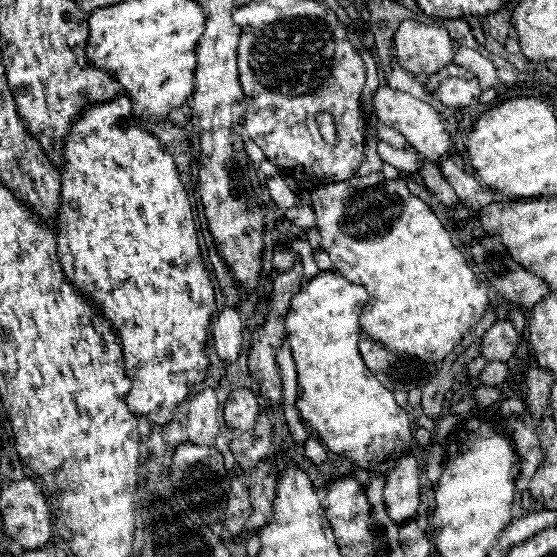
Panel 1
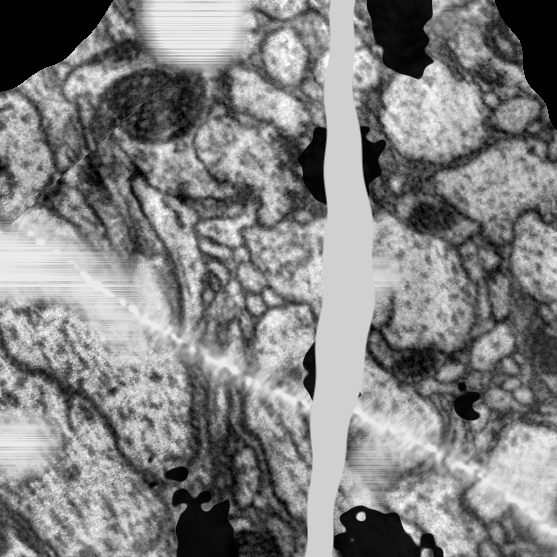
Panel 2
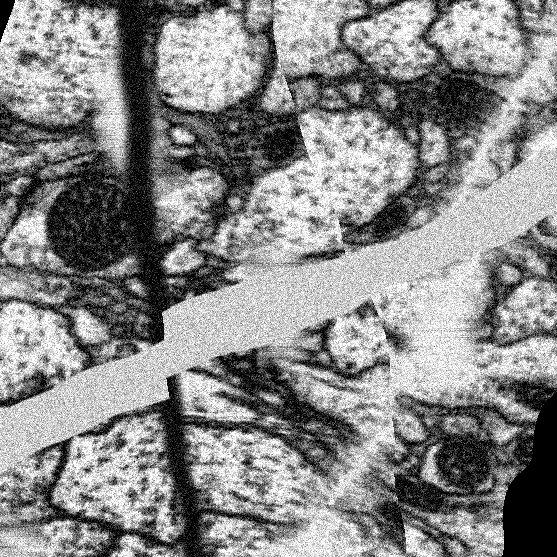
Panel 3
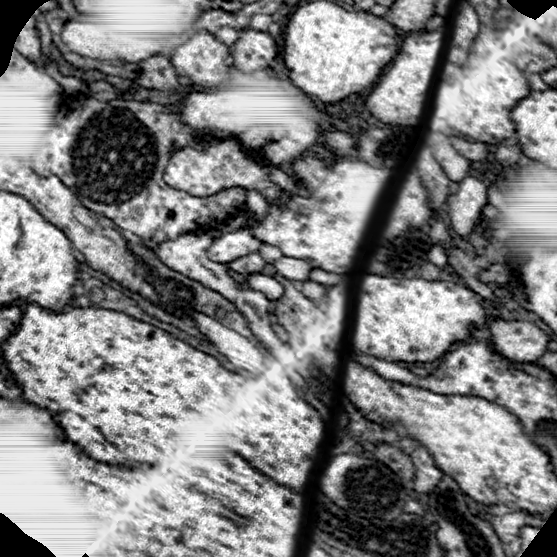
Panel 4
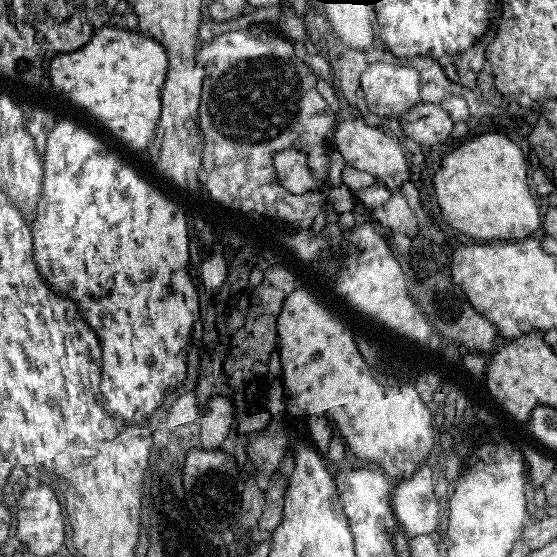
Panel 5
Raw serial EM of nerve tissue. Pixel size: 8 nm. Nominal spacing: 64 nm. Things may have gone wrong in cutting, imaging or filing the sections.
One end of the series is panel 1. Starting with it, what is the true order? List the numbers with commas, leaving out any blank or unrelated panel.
1, 5, 4, 2, 3

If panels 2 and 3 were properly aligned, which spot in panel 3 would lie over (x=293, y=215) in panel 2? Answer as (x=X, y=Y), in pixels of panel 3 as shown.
(x=219, y=206)

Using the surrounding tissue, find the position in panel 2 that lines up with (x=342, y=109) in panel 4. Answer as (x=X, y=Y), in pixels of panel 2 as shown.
(x=411, y=164)

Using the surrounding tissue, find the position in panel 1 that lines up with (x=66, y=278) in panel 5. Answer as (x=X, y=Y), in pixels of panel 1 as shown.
(x=87, y=267)

